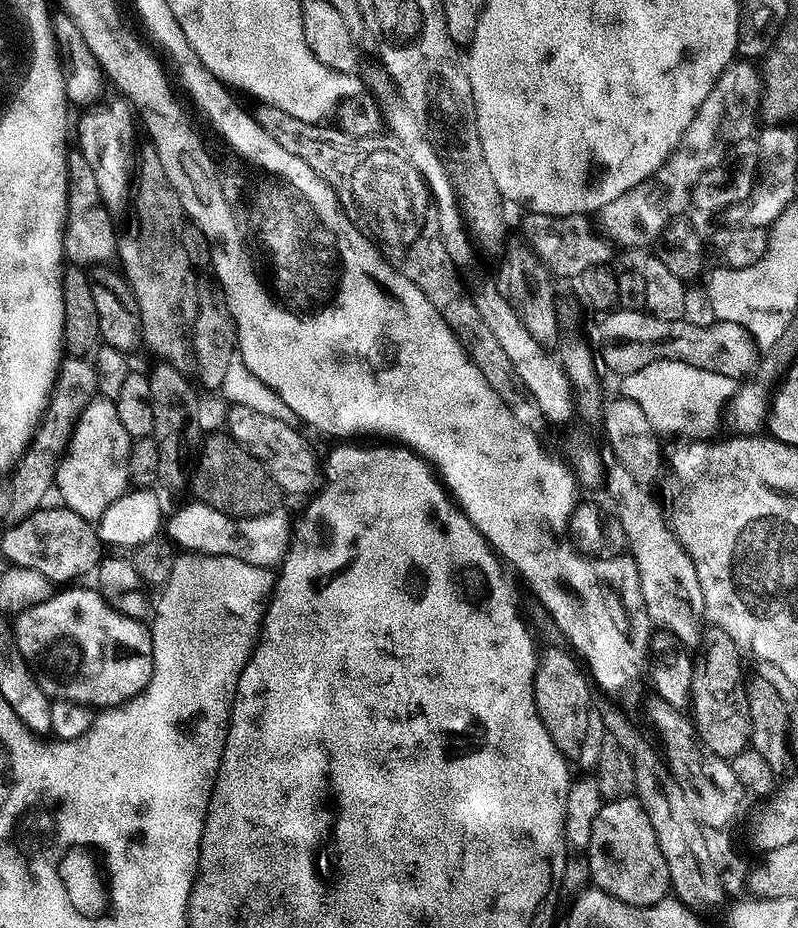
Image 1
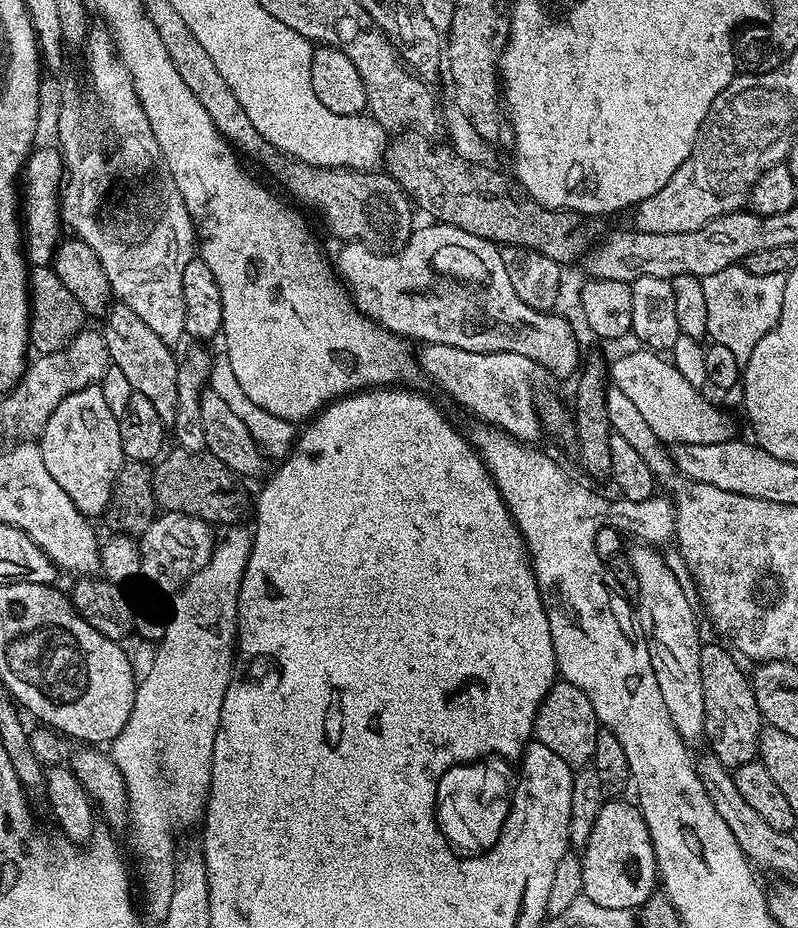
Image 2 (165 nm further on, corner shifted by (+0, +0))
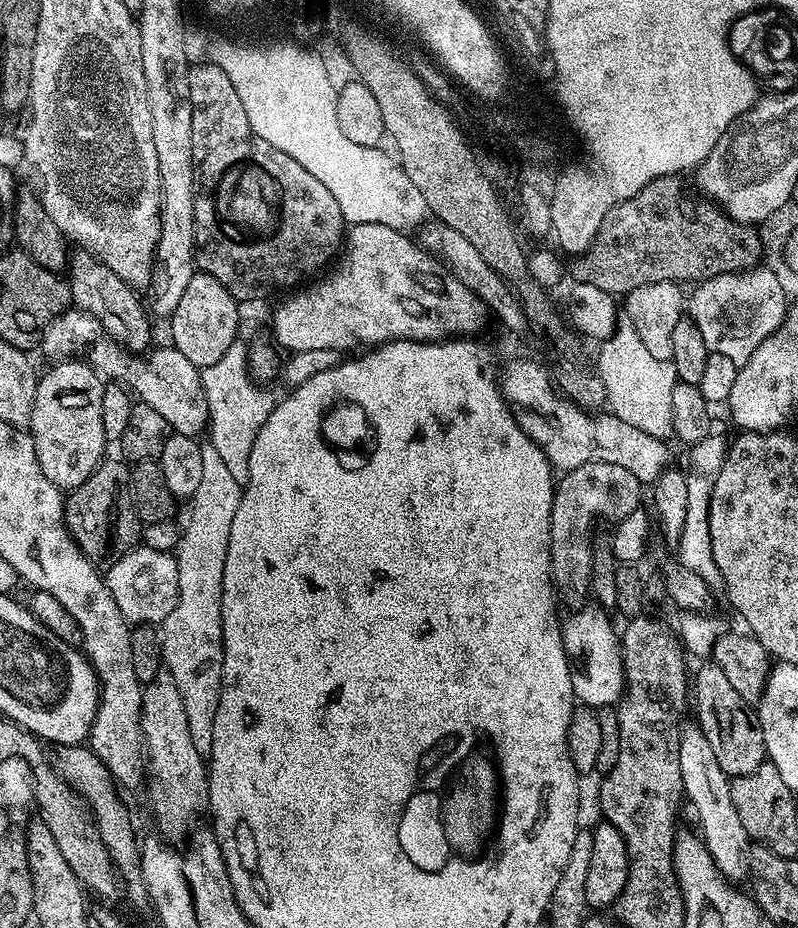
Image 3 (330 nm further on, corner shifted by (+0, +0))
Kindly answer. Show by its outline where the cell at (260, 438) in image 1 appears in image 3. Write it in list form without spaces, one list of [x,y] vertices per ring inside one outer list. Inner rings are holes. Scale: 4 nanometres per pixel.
[[[101,338],[88,350],[88,362],[103,379],[121,382],[143,404],[157,410],[171,431],[177,435],[195,439],[206,429],[209,407],[202,388],[200,369],[183,357],[182,352],[165,346],[147,355],[133,354],[116,340]]]

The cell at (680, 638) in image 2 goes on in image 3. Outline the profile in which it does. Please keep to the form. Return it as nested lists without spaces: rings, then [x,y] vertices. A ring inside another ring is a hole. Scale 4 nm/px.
[[[695,722],[685,723],[680,729],[680,765],[682,766],[682,786],[683,795],[692,803],[692,808],[696,811],[696,820],[700,823],[698,827],[699,835],[704,841],[706,850],[710,858],[716,864],[716,869],[725,881],[736,882],[732,880],[745,879],[748,876],[748,857],[746,849],[750,841],[746,830],[739,820],[738,814],[734,810],[734,802],[730,798],[730,777],[718,766],[718,758],[714,758],[714,750],[710,750],[710,742],[706,742],[706,734],[702,734],[699,724]]]

